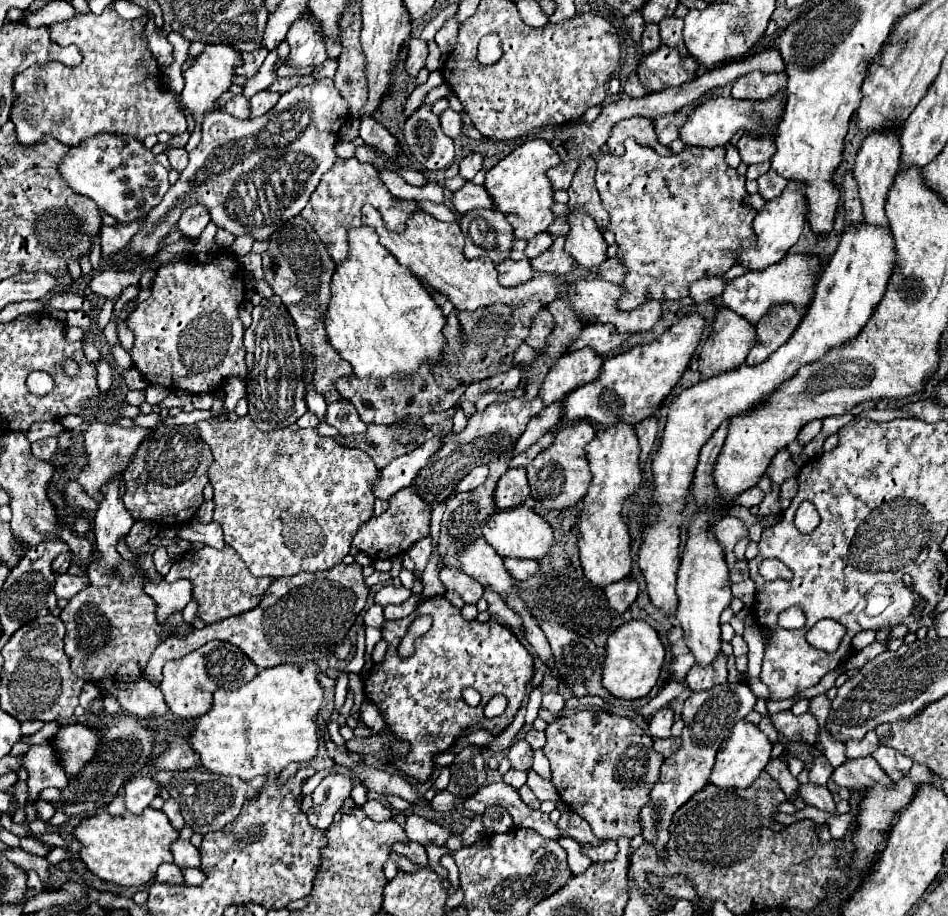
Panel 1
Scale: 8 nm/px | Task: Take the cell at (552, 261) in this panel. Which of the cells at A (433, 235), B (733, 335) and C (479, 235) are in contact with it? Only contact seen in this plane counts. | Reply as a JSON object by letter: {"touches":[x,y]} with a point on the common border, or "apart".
{"A":{"touches":[556,277]},"B":"apart","C":"apart"}

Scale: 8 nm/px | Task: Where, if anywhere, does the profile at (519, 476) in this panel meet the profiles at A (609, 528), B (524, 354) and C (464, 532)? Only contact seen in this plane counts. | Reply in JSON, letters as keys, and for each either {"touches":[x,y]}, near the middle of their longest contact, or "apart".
{"A":"apart","B":"apart","C":{"touches":[495,489]}}

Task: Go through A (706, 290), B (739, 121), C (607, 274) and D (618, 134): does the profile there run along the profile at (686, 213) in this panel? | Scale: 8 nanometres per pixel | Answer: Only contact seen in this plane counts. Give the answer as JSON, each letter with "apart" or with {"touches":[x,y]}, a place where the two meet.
{"A":{"touches":[701,279]},"B":{"touches":[705,146]},"C":{"touches":[624,265]},"D":{"touches":[639,144]}}

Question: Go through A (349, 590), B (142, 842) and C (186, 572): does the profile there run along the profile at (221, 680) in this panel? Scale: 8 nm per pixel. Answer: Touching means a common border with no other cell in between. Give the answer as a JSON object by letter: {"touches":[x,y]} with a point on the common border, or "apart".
{"A":{"touches":[208,642]},"B":"apart","C":"apart"}

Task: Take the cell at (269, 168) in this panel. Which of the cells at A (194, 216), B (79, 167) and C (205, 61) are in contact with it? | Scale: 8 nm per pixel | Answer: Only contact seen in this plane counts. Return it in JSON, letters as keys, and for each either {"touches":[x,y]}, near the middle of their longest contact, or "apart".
{"A":{"touches":[191,206]},"B":{"touches":[159,203]},"C":{"touches":[206,114]}}

